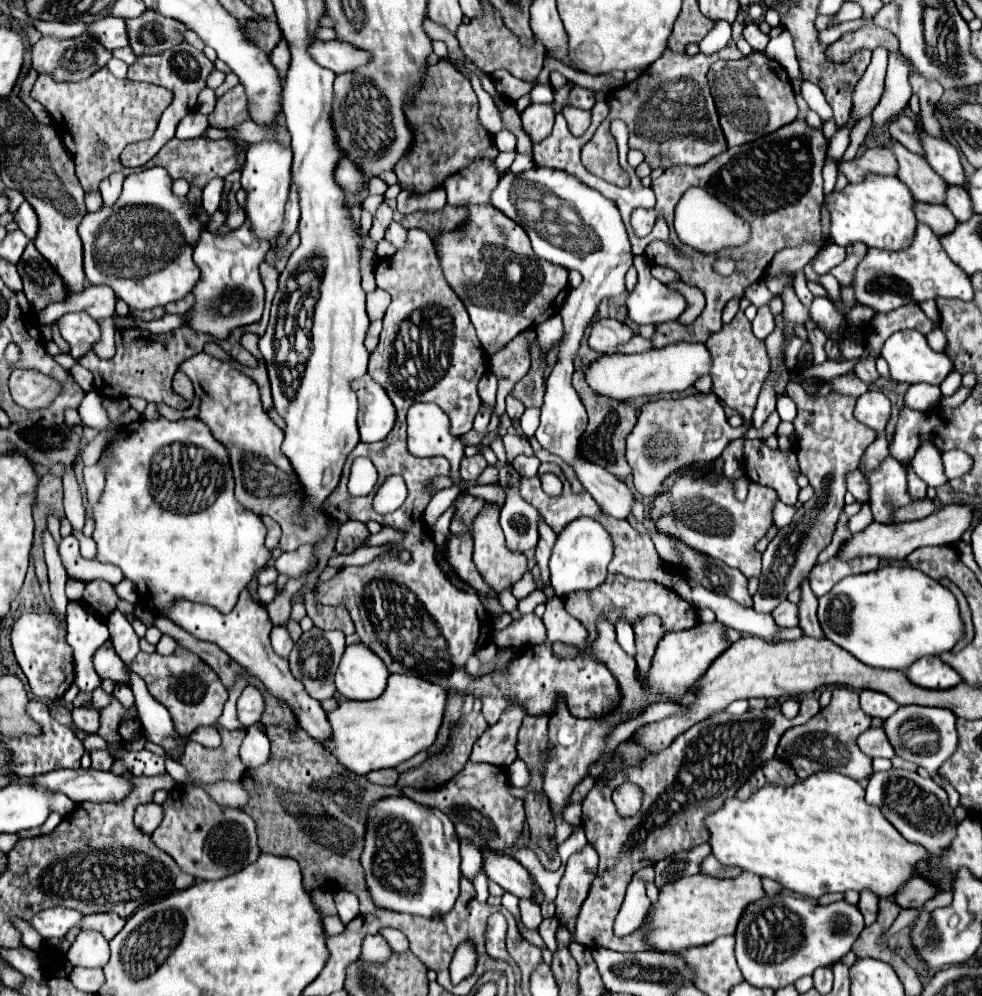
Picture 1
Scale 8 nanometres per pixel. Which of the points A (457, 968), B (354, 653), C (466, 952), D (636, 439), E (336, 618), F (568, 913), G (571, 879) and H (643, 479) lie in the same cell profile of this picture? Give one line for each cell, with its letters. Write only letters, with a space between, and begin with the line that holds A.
A C
B
D H
E
F G

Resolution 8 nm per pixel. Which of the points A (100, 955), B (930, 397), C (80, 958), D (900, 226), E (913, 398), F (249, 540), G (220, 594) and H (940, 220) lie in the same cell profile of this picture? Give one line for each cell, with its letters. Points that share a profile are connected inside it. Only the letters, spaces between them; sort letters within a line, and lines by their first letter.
A C
B E
D
F G
H

